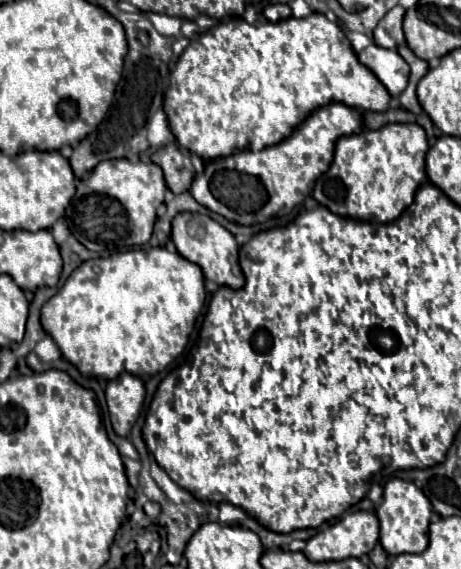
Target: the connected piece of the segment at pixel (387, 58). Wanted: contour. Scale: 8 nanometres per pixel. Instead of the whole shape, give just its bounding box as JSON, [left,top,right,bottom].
[357,42,409,98]

